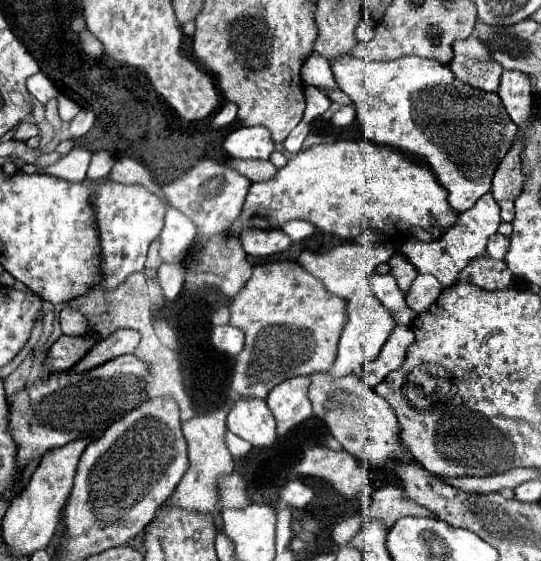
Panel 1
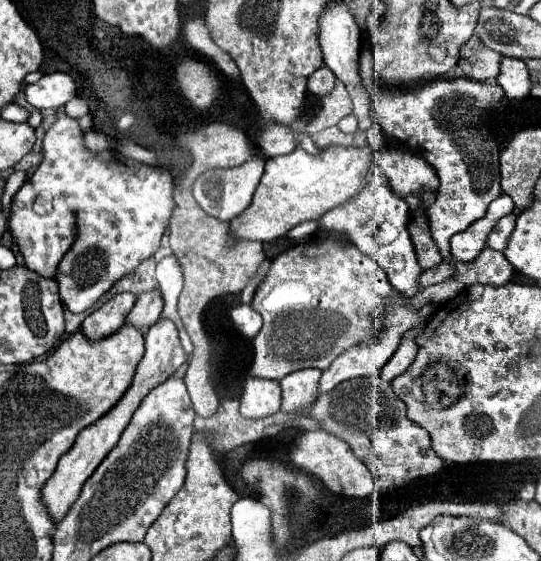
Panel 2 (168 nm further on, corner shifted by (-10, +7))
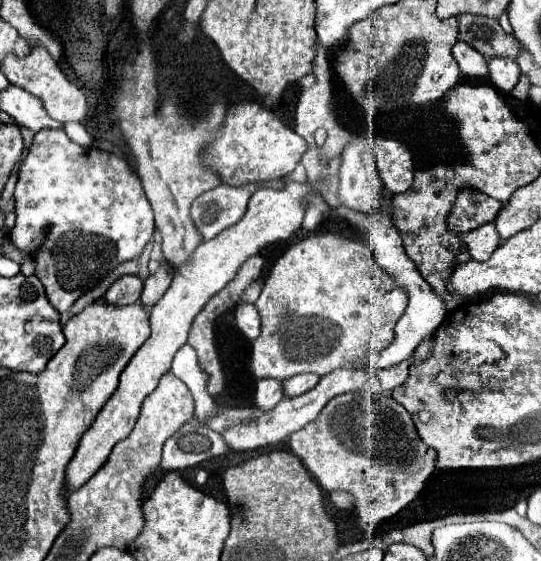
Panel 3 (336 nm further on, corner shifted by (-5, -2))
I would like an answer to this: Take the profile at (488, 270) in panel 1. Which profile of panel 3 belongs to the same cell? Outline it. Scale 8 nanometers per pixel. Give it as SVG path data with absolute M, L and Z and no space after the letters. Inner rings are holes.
M327 232L313 234L287 248L273 264L255 306L261 314L261 336L253 342L251 372L255 378L287 380L301 372L323 376L337 368L365 368L367 358L379 354L393 340L393 328L405 312L405 292L393 276L377 266L369 242Z

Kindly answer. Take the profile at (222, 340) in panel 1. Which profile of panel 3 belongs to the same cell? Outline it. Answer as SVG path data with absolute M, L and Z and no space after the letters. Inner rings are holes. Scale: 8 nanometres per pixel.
M239 304L235 310L235 322L237 322L237 328L249 340L255 340L261 332L261 318L259 318L259 312L253 304Z

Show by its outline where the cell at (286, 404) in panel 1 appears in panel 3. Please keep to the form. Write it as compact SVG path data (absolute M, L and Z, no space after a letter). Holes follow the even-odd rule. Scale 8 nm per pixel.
M297 374L297 376L293 376L293 378L287 378L287 380L283 382L285 396L293 398L293 396L299 396L299 394L305 394L307 390L315 388L319 380L321 380L319 374Z

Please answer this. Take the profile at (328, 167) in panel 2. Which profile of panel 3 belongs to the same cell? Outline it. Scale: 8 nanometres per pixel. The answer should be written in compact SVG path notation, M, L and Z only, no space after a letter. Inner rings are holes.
M287 182L285 188L281 190L275 188L255 190L249 200L249 208L245 216L235 226L199 244L195 254L191 254L191 260L175 270L175 278L169 290L151 308L153 332L149 340L135 352L127 368L121 372L121 380L115 394L99 410L95 422L81 438L81 448L77 448L73 460L67 466L67 490L81 488L107 462L113 446L133 430L143 400L147 398L147 394L151 394L157 388L159 378L171 368L171 360L175 352L187 342L193 318L209 302L209 298L213 298L219 290L227 286L229 280L235 278L237 270L249 256L255 256L265 244L287 240L295 230L301 228L305 216L303 198L311 194L311 190L313 190L311 184L297 184L297 182Z

